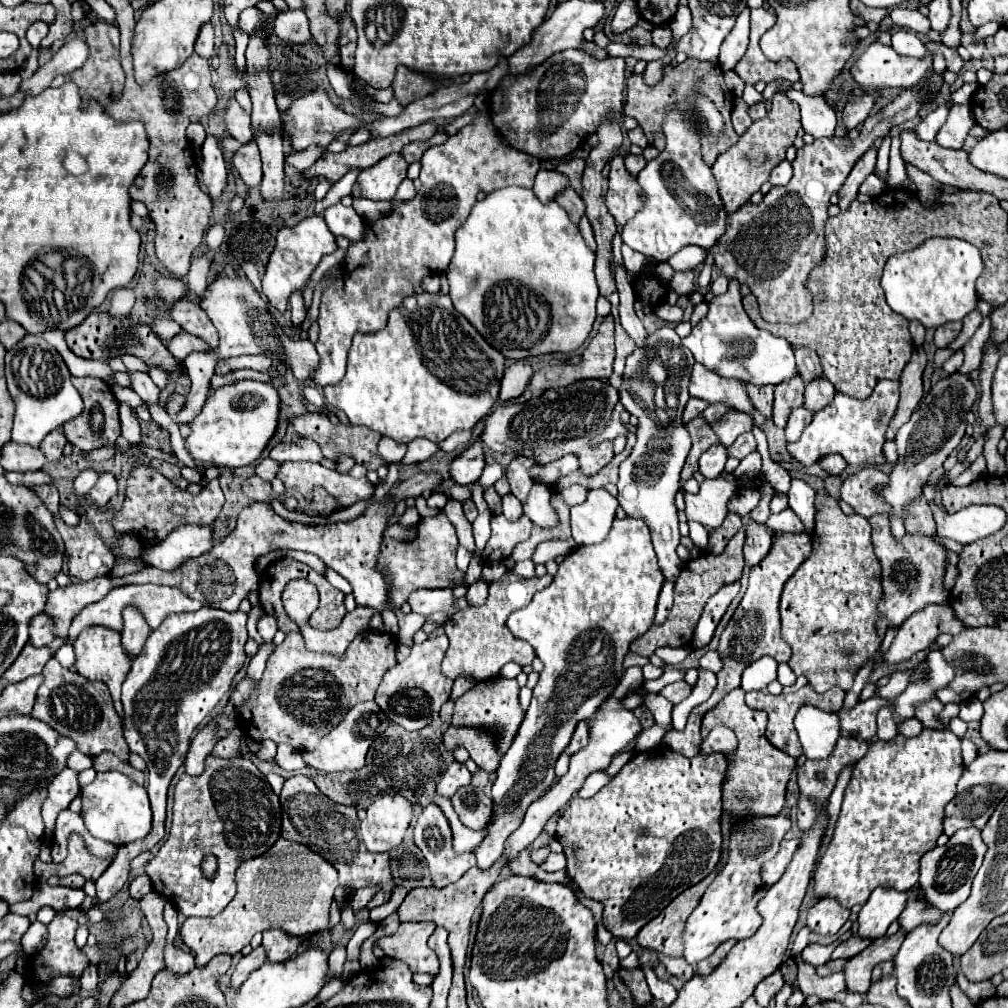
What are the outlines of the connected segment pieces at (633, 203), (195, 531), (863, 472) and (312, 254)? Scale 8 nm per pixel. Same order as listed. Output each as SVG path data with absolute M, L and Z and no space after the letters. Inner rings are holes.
M626 151L616 153L610 159L610 177L608 177L608 193L606 193L606 207L610 209L610 215L614 217L618 227L624 227L628 219L632 219L642 207L644 197L642 189L632 173L628 173L624 165Z
M214 523L210 525L180 525L162 543L154 547L144 547L142 559L146 565L160 569L178 569L184 561L208 553L214 543Z
M866 467L844 479L840 499L852 505L856 513L864 517L872 517L876 513L890 513L890 505L882 497L876 497L876 489L882 489L888 483L890 479L882 469Z
M312 215L308 219L304 219L302 223L298 223L296 227L284 227L278 231L278 239L276 239L276 247L270 255L270 261L268 261L268 267L266 267L266 273L262 277L262 283L264 283L264 295L268 297L270 305L284 313L286 307L288 307L288 301L290 301L290 295L294 291L304 291L308 281L310 281L310 275L314 273L314 269L318 267L320 259L328 253L334 253L336 251L336 237L330 233L326 221L322 215Z

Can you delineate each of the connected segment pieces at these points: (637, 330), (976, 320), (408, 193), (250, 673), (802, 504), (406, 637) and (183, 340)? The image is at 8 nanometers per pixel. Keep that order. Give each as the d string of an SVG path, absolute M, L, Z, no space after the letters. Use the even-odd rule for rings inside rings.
M620 267L620 269L614 269L614 275L616 275L616 285L618 285L618 293L620 293L620 323L622 327L628 331L630 337L634 337L636 345L642 347L644 341L646 341L646 329L642 325L642 321L638 319L636 311L634 311L634 289L632 285L628 283L626 279L626 269Z
M977 309L970 312L966 316L966 319L964 319L964 327L962 327L962 333L960 333L960 337L958 337L958 339L956 339L956 341L954 341L950 347L952 347L952 349L962 349L962 347L968 343L968 339L974 335L982 321L983 318Z
M404 179L404 181L400 183L400 187L398 187L398 191L396 191L394 201L398 201L398 203L402 203L402 201L410 201L414 195L416 195L416 191L414 191L414 183L412 183L410 179Z
M264 643L262 649L250 659L248 667L246 667L246 677L252 681L258 681L264 673L264 665L266 665L266 657L270 657L270 653L274 651L274 643Z
M792 479L792 487L788 491L788 501L790 501L790 509L804 521L806 531L810 531L810 527L814 527L814 489L810 489L804 481L800 479Z
M392 609L392 611L396 613L396 617L398 617L399 621L399 630L397 633L399 643L412 647L412 635L414 635L418 629L422 629L422 625L424 625L426 619L422 619L420 615L414 615L414 613L404 615L400 609Z
M180 331L172 339L168 339L164 345L178 361L184 361L192 351L206 351L206 343L186 331Z

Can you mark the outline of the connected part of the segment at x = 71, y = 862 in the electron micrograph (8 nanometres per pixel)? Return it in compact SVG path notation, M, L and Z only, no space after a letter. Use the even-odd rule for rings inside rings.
M72 833L70 839L68 839L68 857L62 861L62 863L42 863L40 859L36 861L36 877L40 881L46 881L48 877L52 875L58 875L58 877L66 877L66 875L72 875L72 873L78 873L78 875L84 875L88 881L96 881L106 869L108 865L114 861L112 859L102 859L100 857L94 857L88 853L86 849L86 843L82 841L82 837L78 833Z

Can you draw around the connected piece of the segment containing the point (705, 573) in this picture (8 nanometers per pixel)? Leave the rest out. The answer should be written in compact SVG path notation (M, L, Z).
M744 527L728 541L726 549L722 555L712 555L712 553L702 553L696 561L688 561L674 585L674 605L670 609L668 619L662 625L652 625L642 637L634 639L630 643L630 651L650 657L658 647L690 647L694 629L698 625L698 619L702 615L704 603L724 585L734 583L742 577L742 567L744 567L744 555L742 555L742 545L744 545Z

